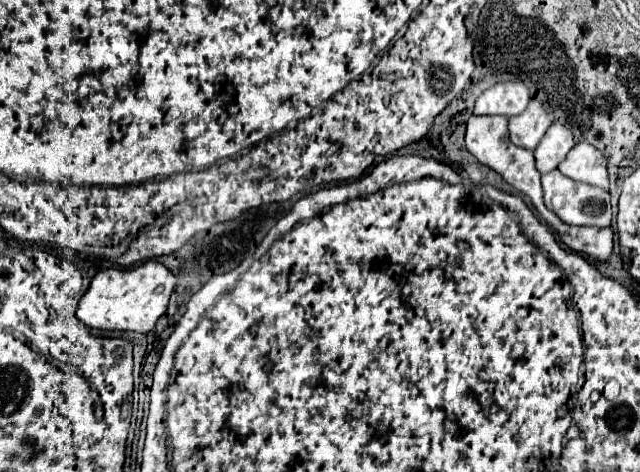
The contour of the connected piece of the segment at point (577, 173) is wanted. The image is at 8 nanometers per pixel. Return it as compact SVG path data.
M581 141L577 143L567 157L559 163L559 171L581 183L589 183L601 189L609 189L609 175L607 175L607 159L605 155L595 149L593 145Z

